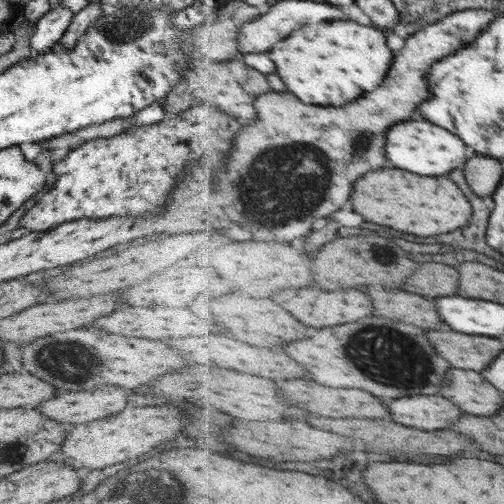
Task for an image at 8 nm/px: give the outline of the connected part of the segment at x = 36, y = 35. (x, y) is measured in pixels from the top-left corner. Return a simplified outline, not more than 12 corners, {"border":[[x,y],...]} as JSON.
{"border":[[62,3],[41,15],[30,35],[30,50],[53,48],[73,12]]}

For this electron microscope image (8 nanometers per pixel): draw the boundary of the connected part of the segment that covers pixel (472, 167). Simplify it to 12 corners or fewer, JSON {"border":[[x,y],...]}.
{"border":[[475,156],[465,176],[479,198],[487,198],[503,180],[499,160]]}

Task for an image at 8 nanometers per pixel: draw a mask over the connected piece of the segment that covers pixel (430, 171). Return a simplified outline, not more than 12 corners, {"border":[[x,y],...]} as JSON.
{"border":[[407,120],[387,136],[395,168],[443,176],[467,146],[437,124]]}

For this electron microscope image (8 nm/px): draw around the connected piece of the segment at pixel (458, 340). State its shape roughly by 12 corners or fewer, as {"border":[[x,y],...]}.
{"border":[[428,329],[451,366],[481,372],[503,352],[501,340]]}

